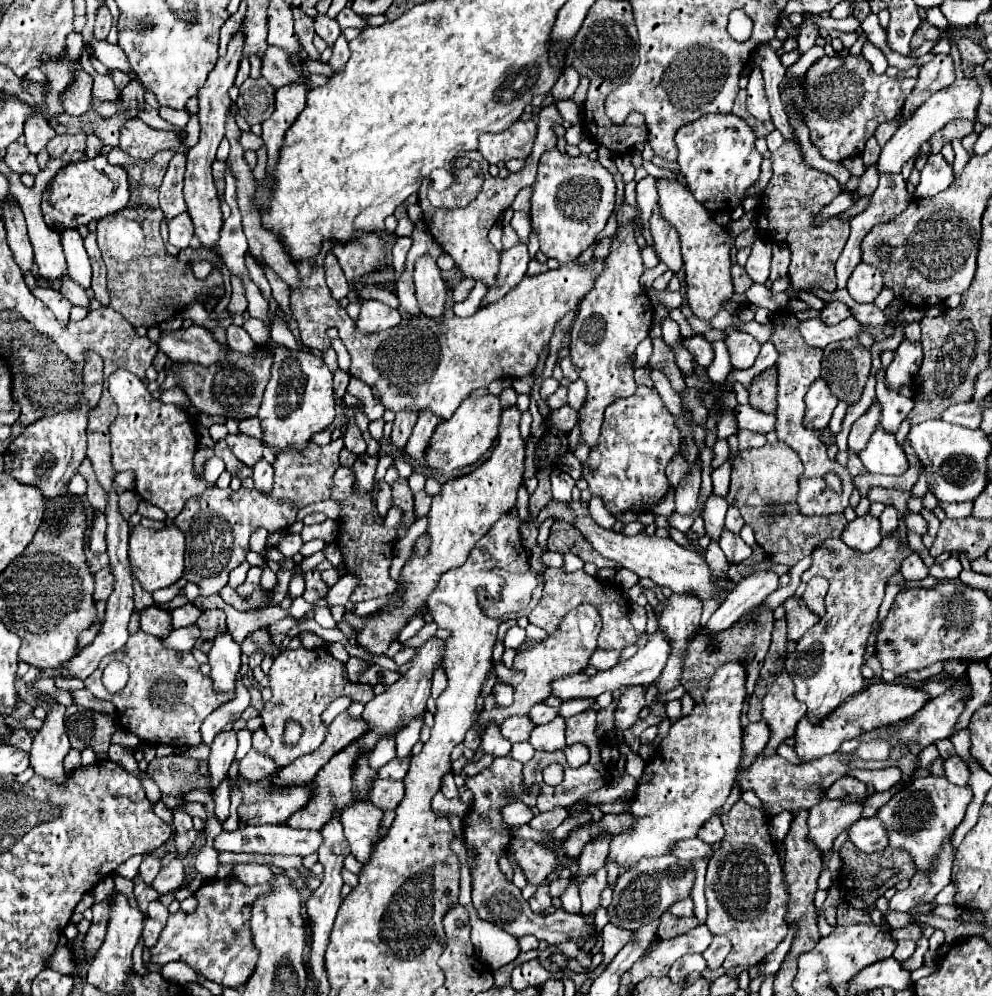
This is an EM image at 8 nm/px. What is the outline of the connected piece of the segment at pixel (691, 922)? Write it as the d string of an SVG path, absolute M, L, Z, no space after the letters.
M664 912L660 916L660 926L658 926L658 938L666 940L666 938L674 938L680 936L682 932L692 930L694 926L698 926L698 918L696 916L688 916L688 918L678 918L670 912Z

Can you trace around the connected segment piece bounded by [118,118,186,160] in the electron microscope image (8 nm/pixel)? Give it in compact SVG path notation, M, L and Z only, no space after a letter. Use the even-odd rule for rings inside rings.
M128 118L120 128L120 144L118 148L130 154L136 160L150 160L158 150L172 148L176 152L184 152L180 146L176 132L162 132L146 126L140 118Z

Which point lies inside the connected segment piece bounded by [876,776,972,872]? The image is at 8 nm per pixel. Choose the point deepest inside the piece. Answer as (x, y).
(921, 817)

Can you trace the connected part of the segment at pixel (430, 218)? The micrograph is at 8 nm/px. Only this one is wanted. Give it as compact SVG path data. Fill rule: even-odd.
M554 104L542 108L542 112L538 114L538 136L534 140L534 148L532 148L532 154L530 158L526 160L524 168L516 174L510 174L506 180L502 180L500 176L490 176L488 172L488 162L486 158L474 150L470 152L468 156L472 160L478 160L480 166L482 166L482 172L484 172L484 186L482 190L478 192L476 200L470 202L468 206L464 208L434 208L426 196L428 192L428 180L420 186L418 194L420 194L420 206L422 206L422 212L424 212L424 222L428 224L428 230L430 234L434 236L434 240L442 246L442 250L446 254L450 254L456 262L456 268L462 272L464 278L474 278L476 282L482 282L486 284L486 288L492 288L494 286L494 280L496 280L496 274L498 274L498 264L500 264L500 252L490 244L488 240L488 230L492 224L498 222L498 218L502 216L502 212L506 208L510 208L514 196L524 188L524 186L532 186L534 184L534 178L536 178L536 164L540 160L540 156L546 152L546 150L552 150L556 148L556 136L552 132L552 126L558 122L562 124L562 118L556 110Z

